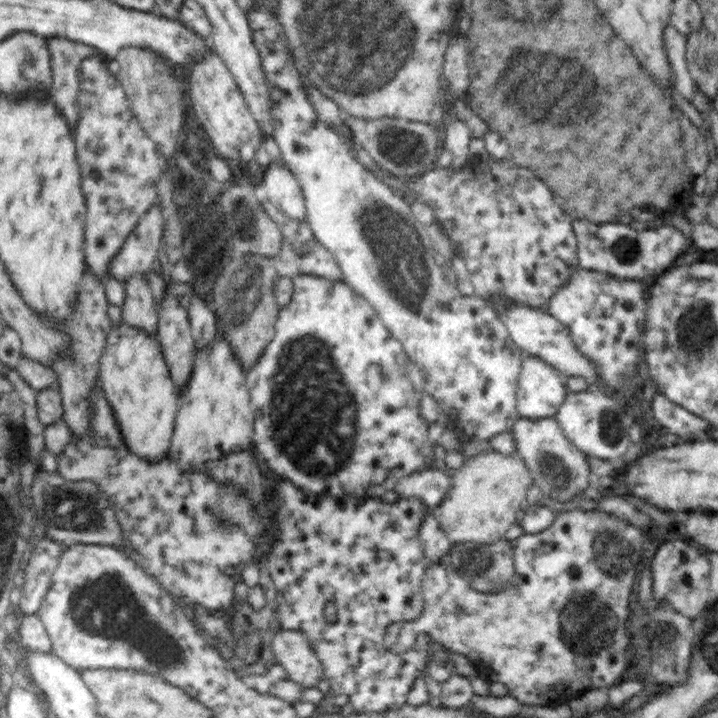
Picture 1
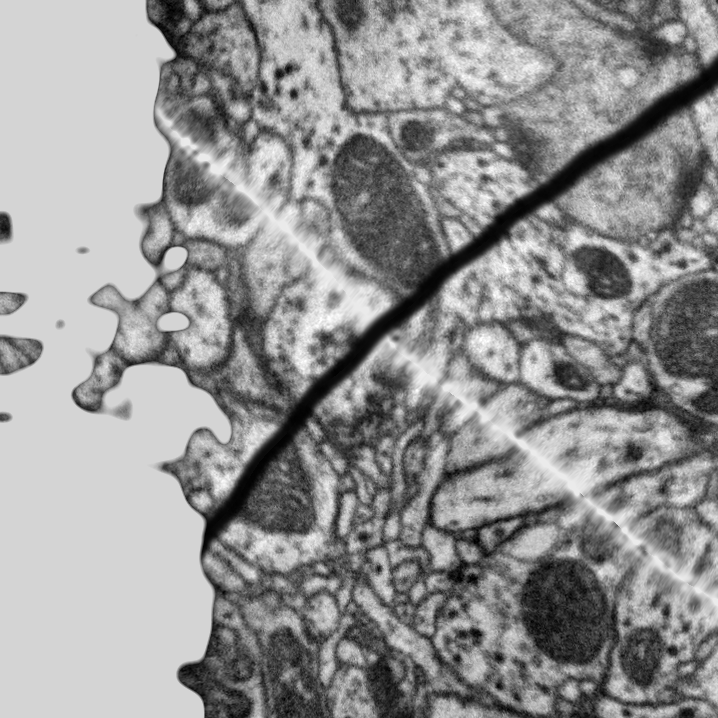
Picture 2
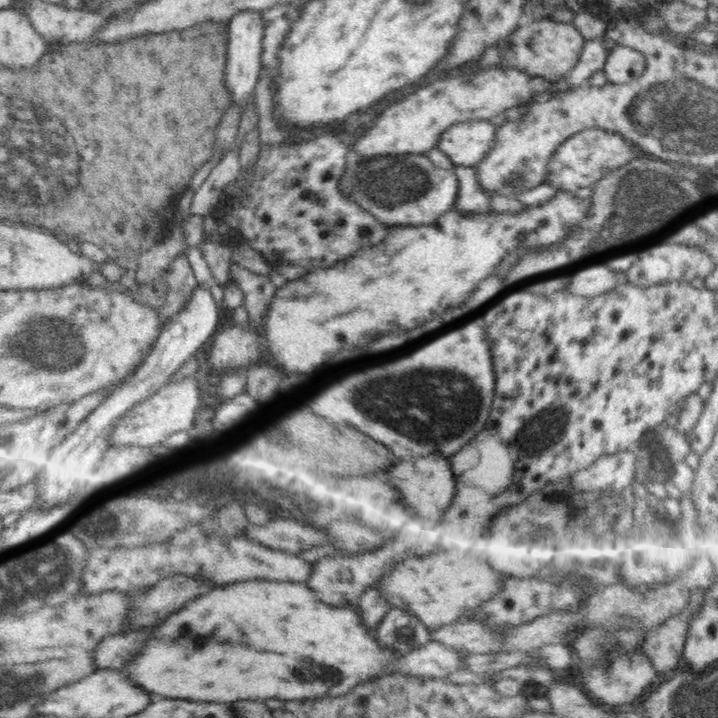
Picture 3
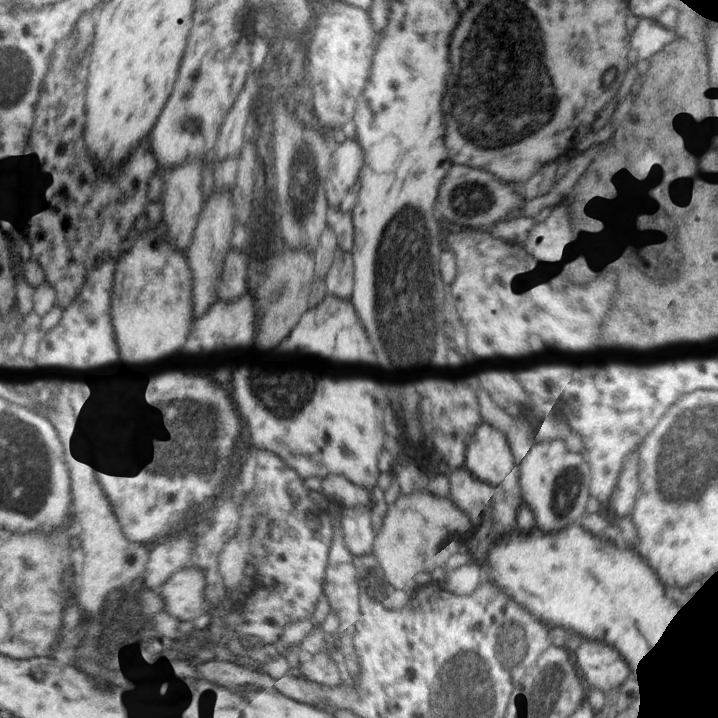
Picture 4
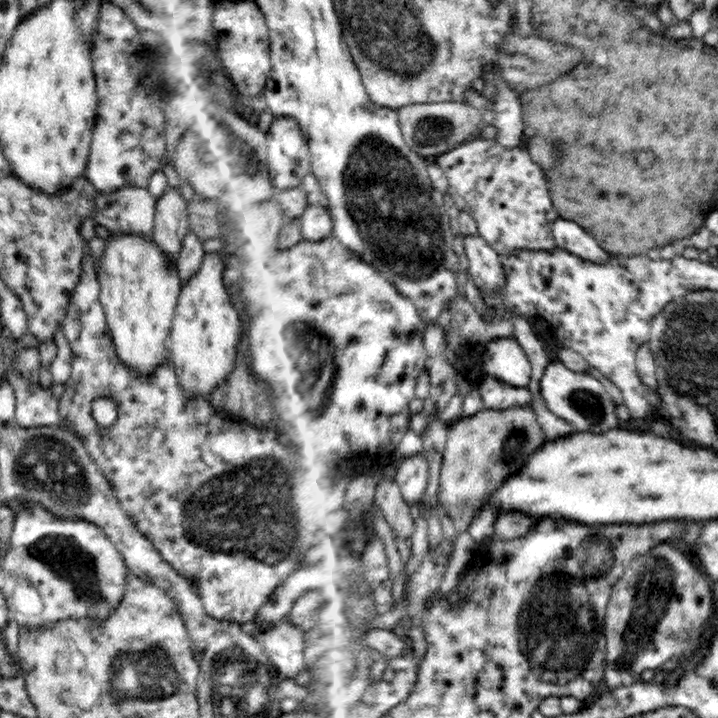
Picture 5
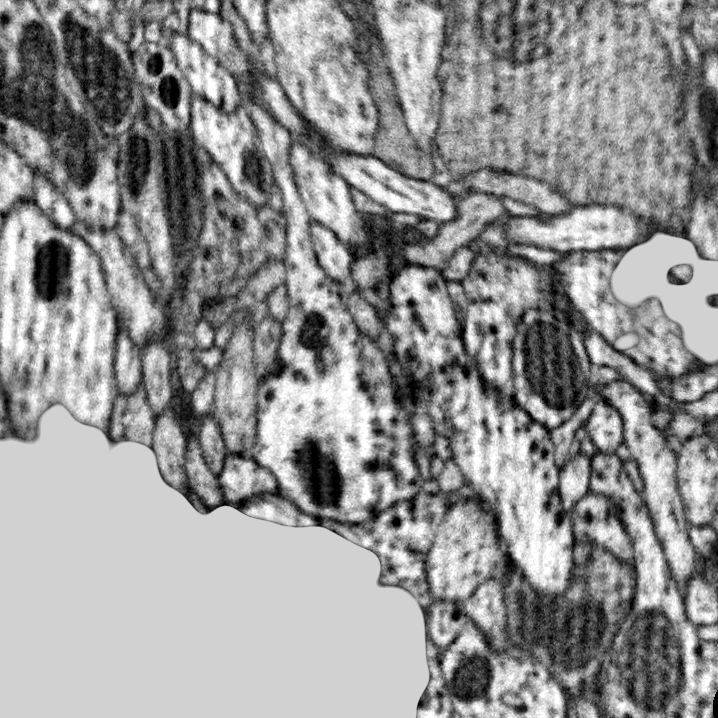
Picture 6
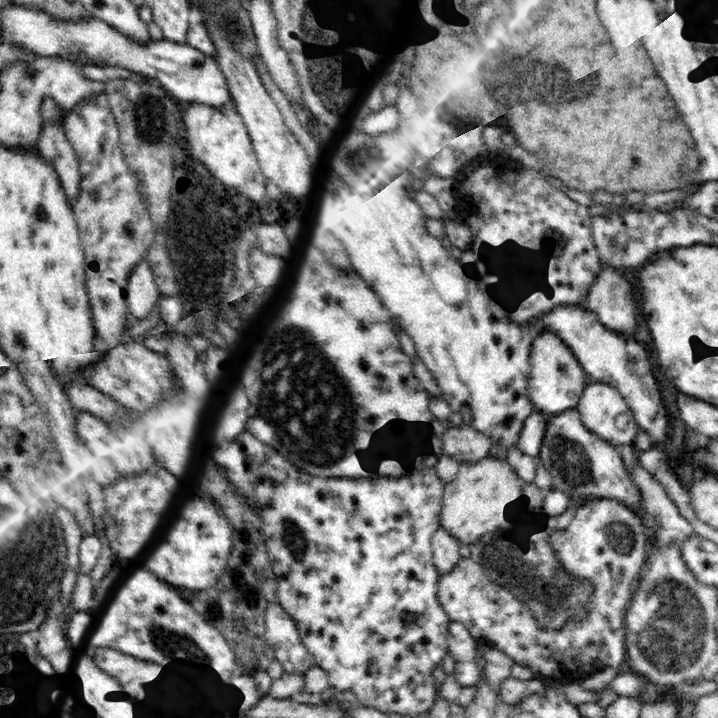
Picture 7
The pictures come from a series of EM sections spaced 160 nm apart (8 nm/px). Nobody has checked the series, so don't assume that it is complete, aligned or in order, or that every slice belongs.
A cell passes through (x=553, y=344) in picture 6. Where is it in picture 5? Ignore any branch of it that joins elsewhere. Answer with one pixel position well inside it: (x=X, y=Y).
(x=504, y=358)

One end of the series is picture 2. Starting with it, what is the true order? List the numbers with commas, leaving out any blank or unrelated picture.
2, 5, 4, 1, 7, 3, 6

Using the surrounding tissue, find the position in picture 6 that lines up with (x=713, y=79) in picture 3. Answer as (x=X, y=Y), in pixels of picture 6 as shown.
(x=697, y=684)

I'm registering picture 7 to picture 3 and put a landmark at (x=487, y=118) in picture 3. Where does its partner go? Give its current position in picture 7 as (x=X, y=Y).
(x=635, y=434)

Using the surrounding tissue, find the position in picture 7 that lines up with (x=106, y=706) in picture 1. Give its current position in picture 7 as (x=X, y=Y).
(x=112, y=685)

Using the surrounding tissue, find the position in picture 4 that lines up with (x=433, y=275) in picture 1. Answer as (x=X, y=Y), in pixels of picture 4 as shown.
(x=429, y=345)

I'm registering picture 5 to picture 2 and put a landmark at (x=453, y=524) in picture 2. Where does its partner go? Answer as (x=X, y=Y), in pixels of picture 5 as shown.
(x=457, y=527)

